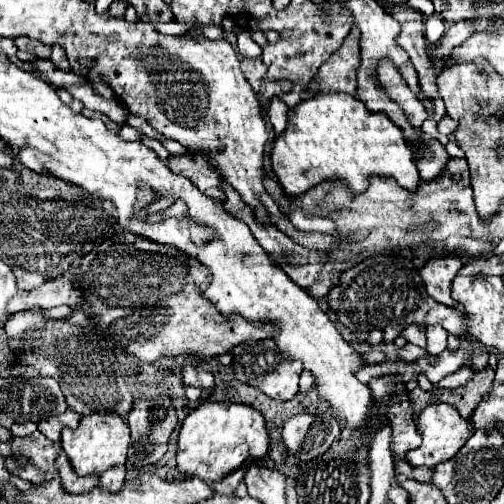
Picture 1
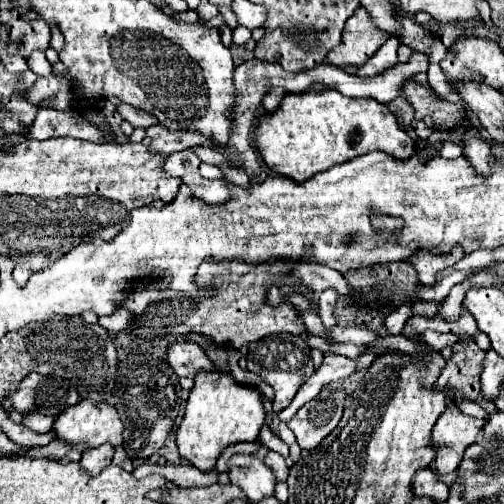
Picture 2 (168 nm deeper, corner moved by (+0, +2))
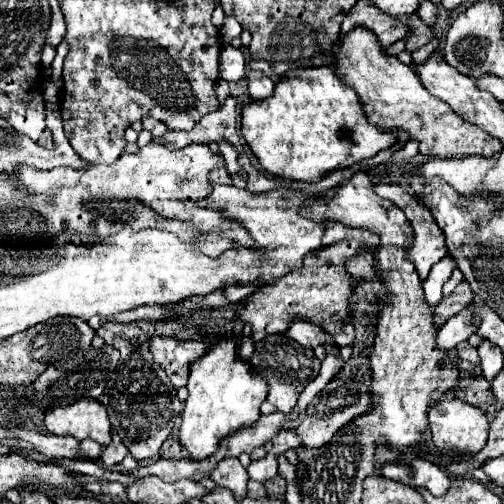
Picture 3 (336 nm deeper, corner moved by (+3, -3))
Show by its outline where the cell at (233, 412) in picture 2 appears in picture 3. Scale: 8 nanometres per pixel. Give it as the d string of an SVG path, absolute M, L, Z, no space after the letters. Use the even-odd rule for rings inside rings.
M233 338L217 342L205 356L189 366L187 390L189 398L185 400L179 440L193 460L211 456L225 436L241 426L257 422L261 416L259 406L267 398L267 382L251 368L251 364L237 356L237 344Z

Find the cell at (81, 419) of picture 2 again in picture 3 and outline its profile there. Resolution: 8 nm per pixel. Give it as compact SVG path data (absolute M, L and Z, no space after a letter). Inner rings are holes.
M77 400L69 406L49 408L45 412L45 426L55 436L73 436L77 440L91 438L103 446L111 442L111 424L105 408L93 400Z

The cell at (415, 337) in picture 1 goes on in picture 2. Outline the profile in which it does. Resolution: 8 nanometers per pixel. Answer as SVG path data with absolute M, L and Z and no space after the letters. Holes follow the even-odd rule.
M426 329L422 335L422 341L424 341L424 345L426 347L446 347L446 345L454 345L456 341L458 341L458 337L456 335L444 335L444 333L438 333L438 331L430 331L430 329Z

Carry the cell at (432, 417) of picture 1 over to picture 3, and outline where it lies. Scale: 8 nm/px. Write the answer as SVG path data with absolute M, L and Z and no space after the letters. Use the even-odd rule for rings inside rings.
M439 400L429 410L429 426L433 434L433 444L439 452L445 450L459 450L461 454L479 452L485 446L489 420L481 408L475 408L463 400Z

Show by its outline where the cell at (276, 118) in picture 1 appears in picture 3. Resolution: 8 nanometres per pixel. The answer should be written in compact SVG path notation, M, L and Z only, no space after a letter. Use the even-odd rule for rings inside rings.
M253 70L247 72L247 90L253 100L263 100L263 98L271 96L273 88L275 88L275 84L267 74L253 72Z

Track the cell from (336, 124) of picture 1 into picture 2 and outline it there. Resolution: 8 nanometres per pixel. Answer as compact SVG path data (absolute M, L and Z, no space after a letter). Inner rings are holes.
M312 87L304 95L286 95L276 115L262 117L256 129L256 147L274 173L296 183L370 151L390 153L394 159L408 159L414 153L414 141L398 125L388 105L376 99L352 99L326 87Z

